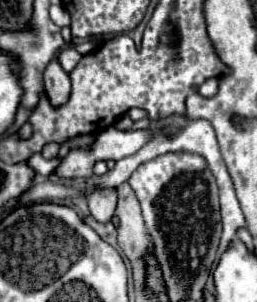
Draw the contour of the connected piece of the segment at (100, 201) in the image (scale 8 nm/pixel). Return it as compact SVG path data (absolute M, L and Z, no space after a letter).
M95 188L87 194L89 212L99 222L109 222L115 214L117 206L117 192L113 188Z

